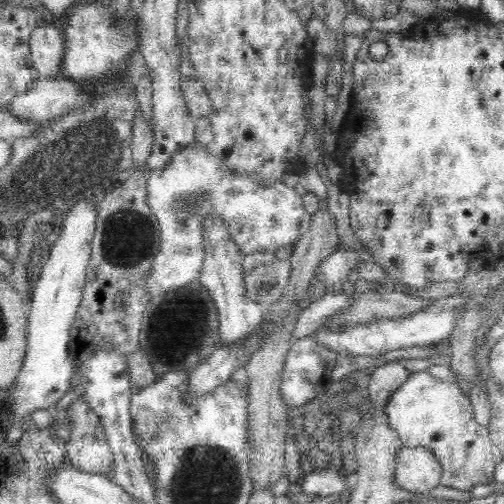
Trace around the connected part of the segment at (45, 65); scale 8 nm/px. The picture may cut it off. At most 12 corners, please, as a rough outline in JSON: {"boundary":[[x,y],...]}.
{"boundary":[[59,25],[36,27],[28,44],[40,75],[60,72],[66,35]]}

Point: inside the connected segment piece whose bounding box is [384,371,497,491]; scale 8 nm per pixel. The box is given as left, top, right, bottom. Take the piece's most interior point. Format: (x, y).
(426, 412)

